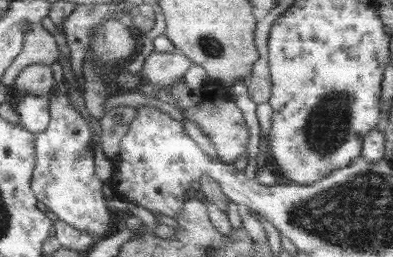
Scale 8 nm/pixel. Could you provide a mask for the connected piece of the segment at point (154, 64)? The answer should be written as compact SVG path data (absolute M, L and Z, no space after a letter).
M152 51L144 61L140 74L156 89L167 88L182 79L192 63L180 52Z

